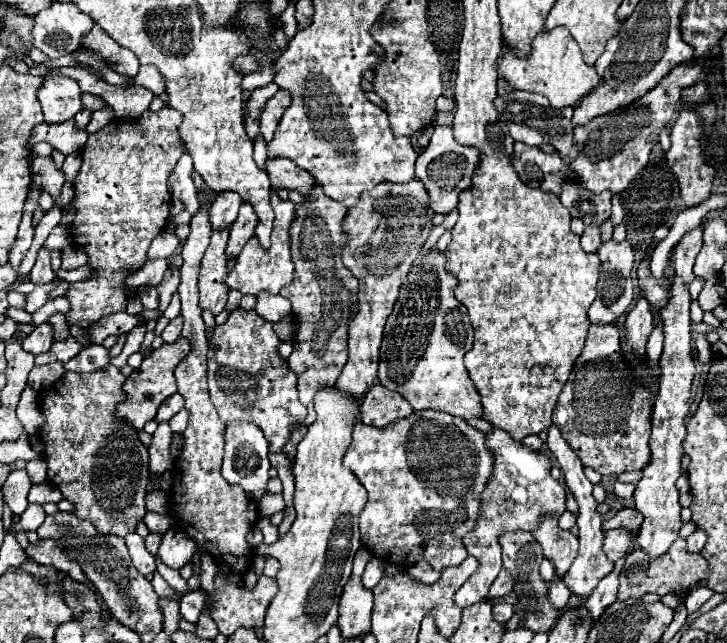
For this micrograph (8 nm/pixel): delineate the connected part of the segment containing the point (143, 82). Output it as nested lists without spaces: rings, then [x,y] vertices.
[[[152,64],[140,66],[140,72],[132,78],[132,82],[134,84],[140,84],[140,86],[144,86],[148,90],[152,90],[156,96],[160,96],[162,92],[166,92],[166,80],[164,80],[164,76]]]

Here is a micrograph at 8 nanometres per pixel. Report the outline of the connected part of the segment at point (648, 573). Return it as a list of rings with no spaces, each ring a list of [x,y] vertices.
[[[678,538],[666,556],[660,556],[654,560],[652,556],[646,556],[642,548],[636,548],[624,562],[624,568],[620,572],[620,590],[618,590],[618,600],[628,600],[628,598],[640,598],[646,592],[654,592],[658,596],[674,592],[686,596],[698,586],[706,586],[706,576],[710,574],[710,566],[706,564],[706,558],[702,554],[686,552],[686,540]]]

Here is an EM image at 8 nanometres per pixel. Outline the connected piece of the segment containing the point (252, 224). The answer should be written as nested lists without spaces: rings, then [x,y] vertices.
[[[242,204],[238,218],[234,220],[234,224],[230,228],[230,240],[228,240],[228,248],[226,248],[228,258],[240,254],[242,246],[250,240],[250,236],[254,236],[256,224],[258,224],[258,216],[254,216],[254,208],[250,208],[250,204]]]

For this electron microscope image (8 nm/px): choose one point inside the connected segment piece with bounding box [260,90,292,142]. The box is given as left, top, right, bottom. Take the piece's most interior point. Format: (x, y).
(273, 111)

